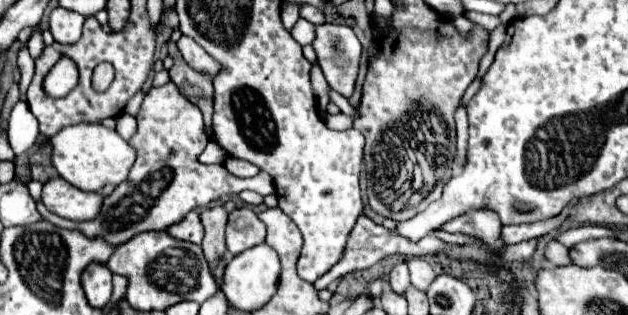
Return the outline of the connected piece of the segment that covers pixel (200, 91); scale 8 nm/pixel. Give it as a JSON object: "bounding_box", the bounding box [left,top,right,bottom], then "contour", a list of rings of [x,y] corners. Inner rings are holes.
{"bounding_box":[167,41,213,127],"contour":[[[171,41],[167,45],[169,45],[169,55],[175,61],[175,65],[169,71],[171,81],[181,89],[181,93],[189,101],[199,105],[199,109],[203,111],[203,117],[205,117],[205,125],[211,127],[211,113],[213,113],[213,85],[211,85],[211,77],[205,77],[205,73],[195,73],[195,69],[189,69],[189,65],[181,57],[177,45],[171,43]]]}

